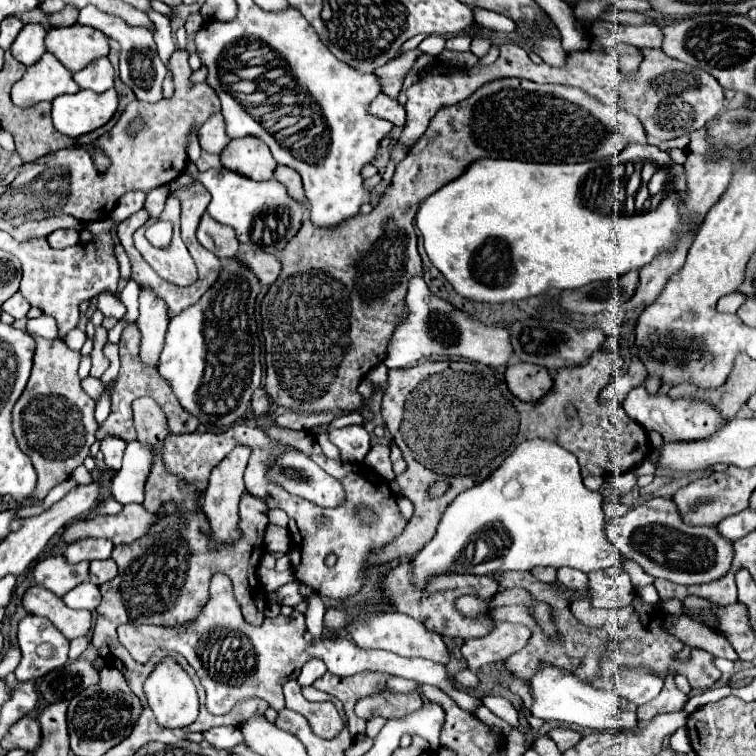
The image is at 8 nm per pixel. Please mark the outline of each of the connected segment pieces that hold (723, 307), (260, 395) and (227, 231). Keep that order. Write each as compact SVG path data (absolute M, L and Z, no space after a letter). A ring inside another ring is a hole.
M730 293L730 295L726 295L726 297L722 297L722 299L718 299L718 311L720 313L736 313L736 309L744 303L744 295L742 293Z
M258 387L258 389L254 391L254 395L252 395L252 409L254 409L254 413L256 413L258 419L268 413L270 405L268 405L268 397L266 397L264 387Z
M204 213L200 221L196 237L200 245L212 251L216 257L234 257L238 251L238 239L234 235L234 229L210 219L208 213Z

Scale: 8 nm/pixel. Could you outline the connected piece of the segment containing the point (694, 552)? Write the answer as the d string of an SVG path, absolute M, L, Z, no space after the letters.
M662 497L648 499L626 515L612 519L608 523L608 539L622 555L626 555L626 559L636 561L648 575L662 577L678 585L702 585L720 579L730 571L734 557L732 543L722 539L716 527L686 525L676 503Z

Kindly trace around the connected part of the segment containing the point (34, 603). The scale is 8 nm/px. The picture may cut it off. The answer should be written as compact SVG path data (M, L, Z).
M32 587L26 591L22 605L28 613L46 617L54 623L54 627L66 637L76 639L80 635L88 635L92 627L92 613L90 611L76 611L64 605L60 597L44 587Z

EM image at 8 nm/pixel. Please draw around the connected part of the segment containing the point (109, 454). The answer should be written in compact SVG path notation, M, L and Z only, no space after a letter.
M108 437L100 443L100 451L104 453L104 463L112 469L118 471L118 467L122 465L122 455L126 449L126 441L116 439L116 437Z

